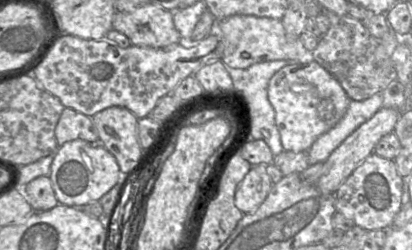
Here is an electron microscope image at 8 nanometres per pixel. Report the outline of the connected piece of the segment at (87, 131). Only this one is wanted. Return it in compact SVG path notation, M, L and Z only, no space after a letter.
M65 107L55 129L58 146L81 139L91 144L100 144L98 131L89 117L72 108Z

